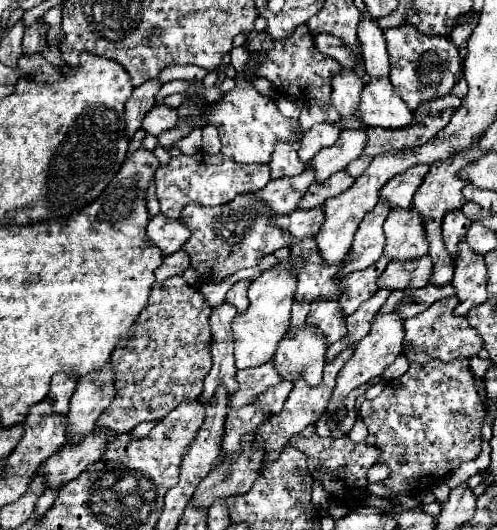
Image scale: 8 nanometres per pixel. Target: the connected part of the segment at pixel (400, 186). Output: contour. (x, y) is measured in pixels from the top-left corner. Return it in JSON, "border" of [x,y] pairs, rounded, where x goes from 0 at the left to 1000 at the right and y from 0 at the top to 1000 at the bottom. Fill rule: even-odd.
{"border":[[[841,309],[841,313],[825,317],[825,321],[813,321],[809,328],[793,332],[765,358],[765,374],[781,377],[789,392],[829,392],[833,362],[849,347],[857,328],[861,328],[861,313],[857,309]]]}

